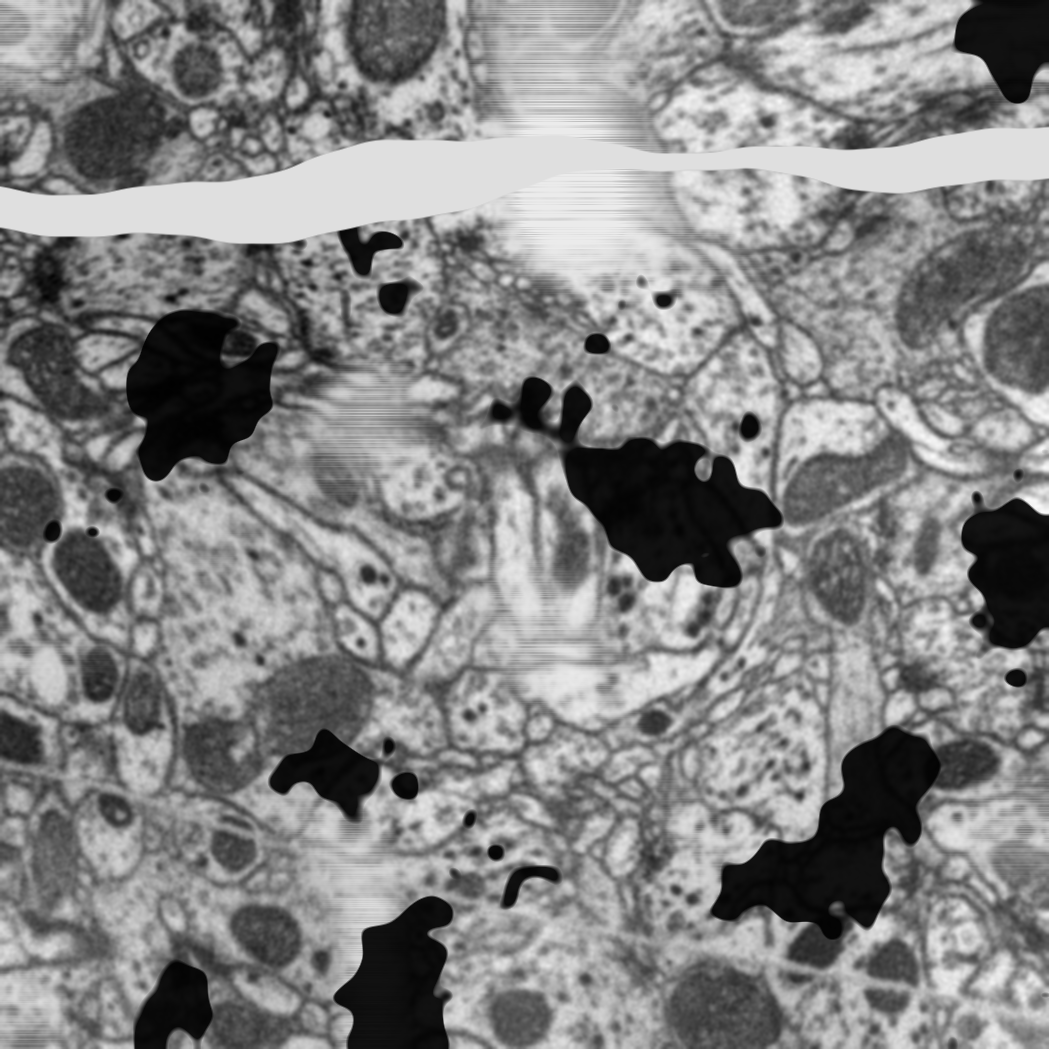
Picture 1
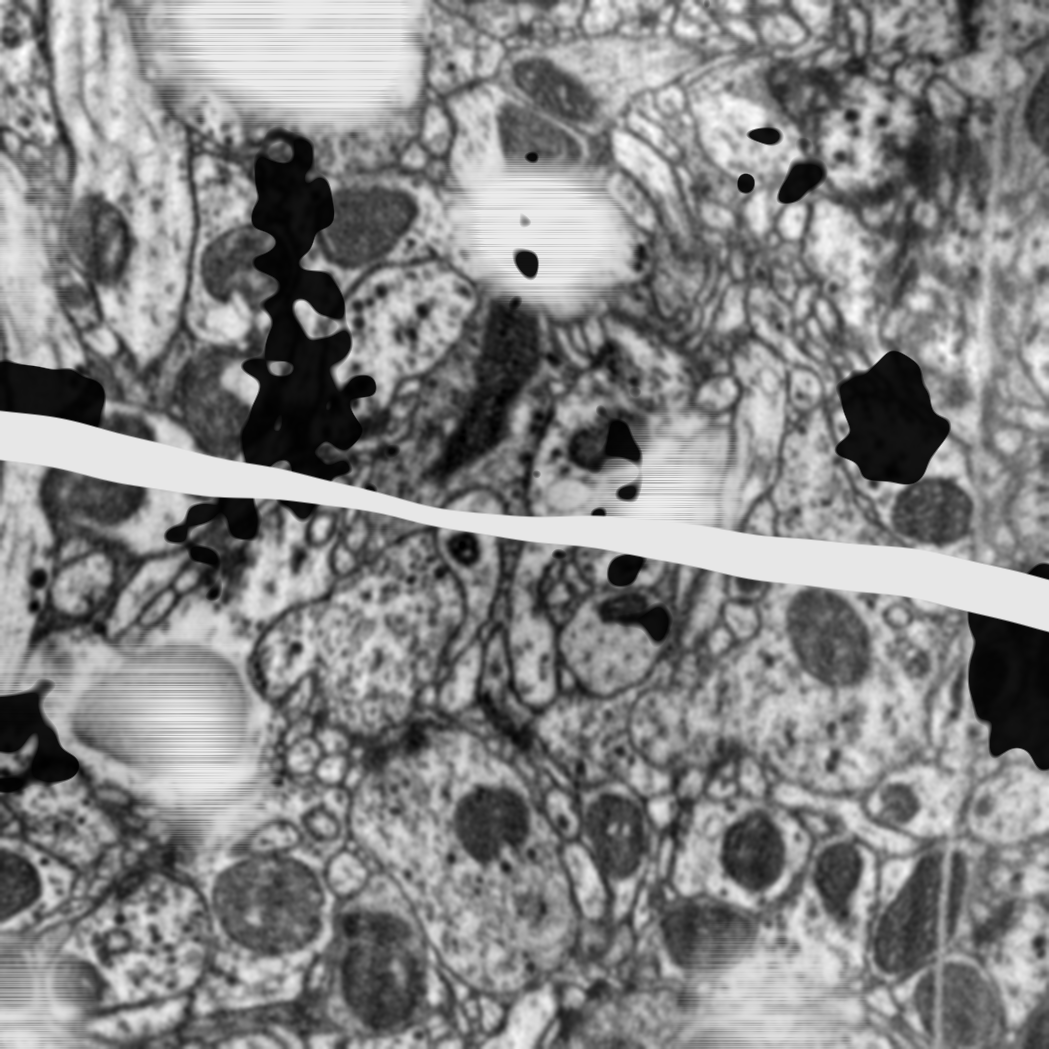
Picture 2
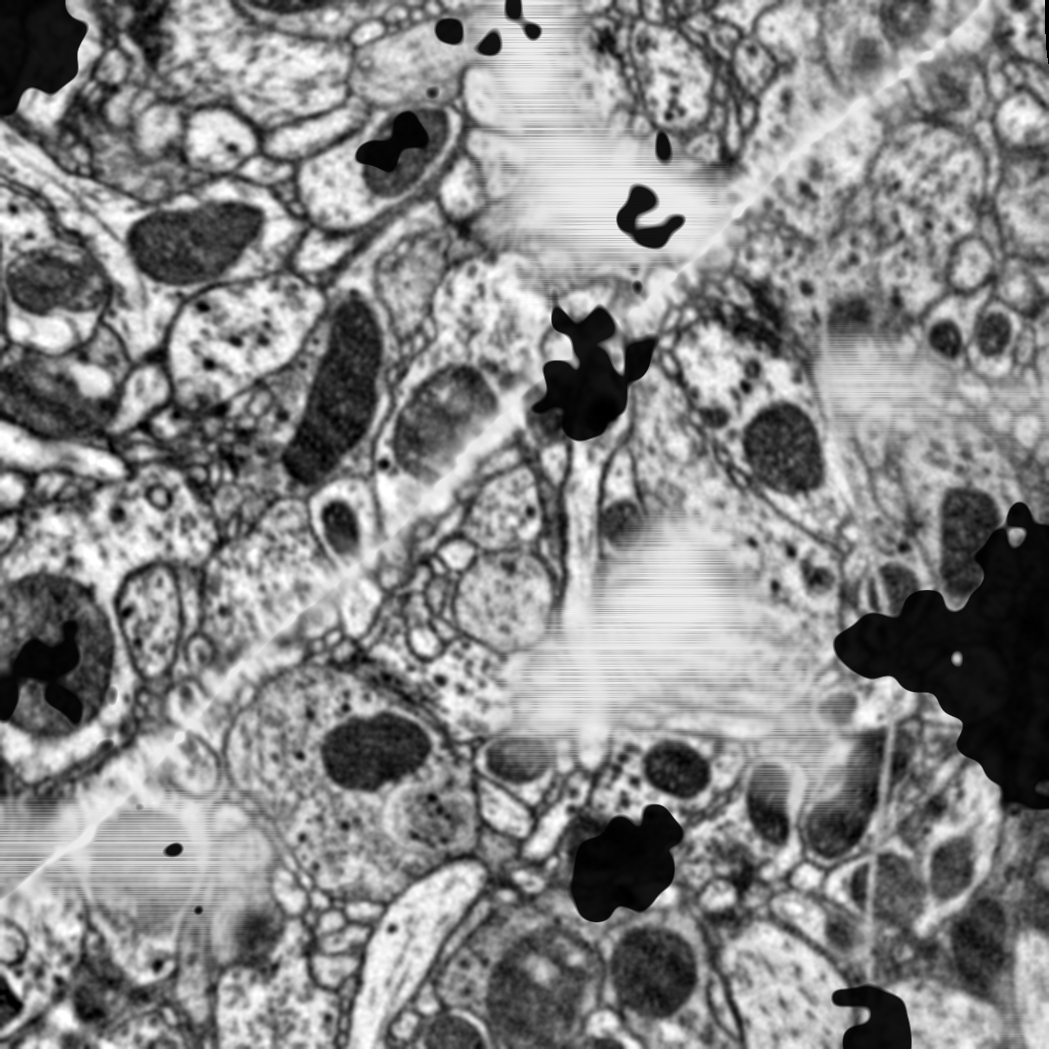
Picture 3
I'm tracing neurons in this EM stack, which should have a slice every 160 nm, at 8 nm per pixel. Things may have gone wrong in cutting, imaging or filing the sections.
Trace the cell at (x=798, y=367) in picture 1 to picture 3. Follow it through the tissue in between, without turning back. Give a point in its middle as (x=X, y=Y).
(x=299, y=140)

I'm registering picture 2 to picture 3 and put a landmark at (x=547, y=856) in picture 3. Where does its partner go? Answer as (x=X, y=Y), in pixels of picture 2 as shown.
(x=631, y=958)

